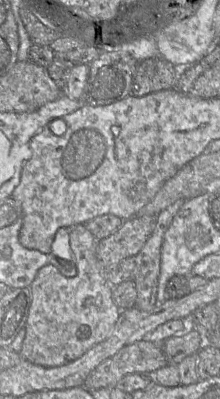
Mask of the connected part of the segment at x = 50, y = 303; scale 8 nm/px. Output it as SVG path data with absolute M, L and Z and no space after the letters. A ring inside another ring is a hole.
M85 224L70 227L69 236L77 268L75 276L66 277L54 265L46 264L37 271L29 287L31 304L20 355L22 359L43 367L67 364L104 341L121 311L113 301L113 286L108 283L106 271L96 256L98 240Z

